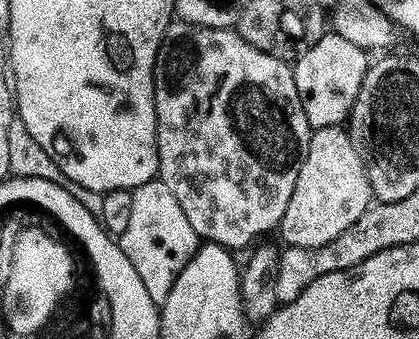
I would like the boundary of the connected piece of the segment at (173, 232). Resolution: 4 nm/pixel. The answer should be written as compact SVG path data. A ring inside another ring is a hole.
M162 181L146 183L131 192L133 197L133 213L129 216L129 229L121 237L121 246L125 257L133 261L133 269L141 273L141 281L145 281L145 289L149 289L149 297L157 305L166 303L173 285L179 280L179 274L191 264L199 252L201 240L189 225L189 217L185 217L185 209L169 193Z

